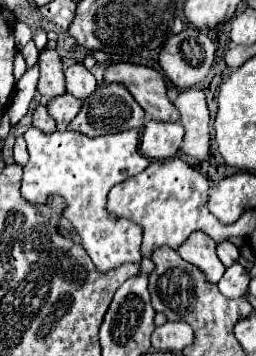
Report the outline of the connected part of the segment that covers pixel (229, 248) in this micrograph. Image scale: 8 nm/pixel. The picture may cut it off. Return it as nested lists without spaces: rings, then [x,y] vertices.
[[[222,241],[222,243],[218,243],[218,245],[216,245],[216,253],[218,253],[218,259],[220,259],[226,267],[234,265],[234,263],[238,261],[238,257],[240,257],[238,249],[236,249],[230,241]]]

